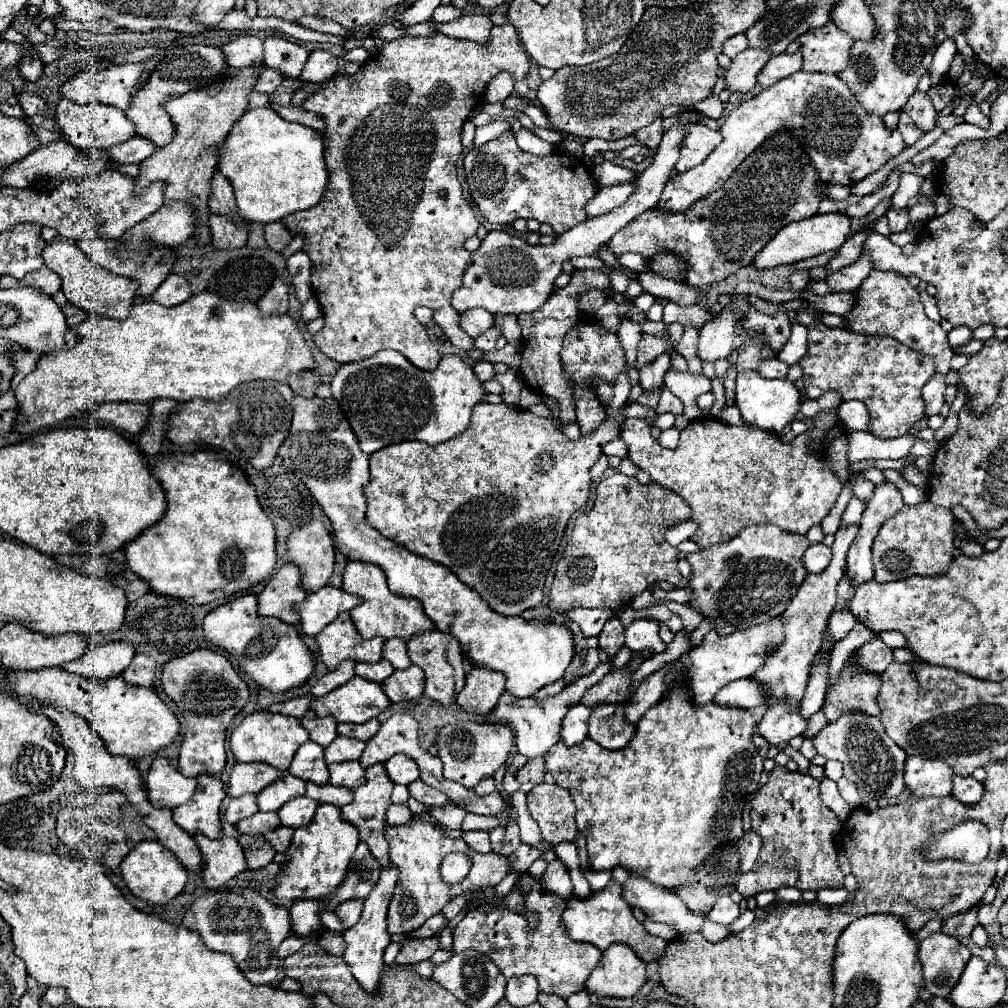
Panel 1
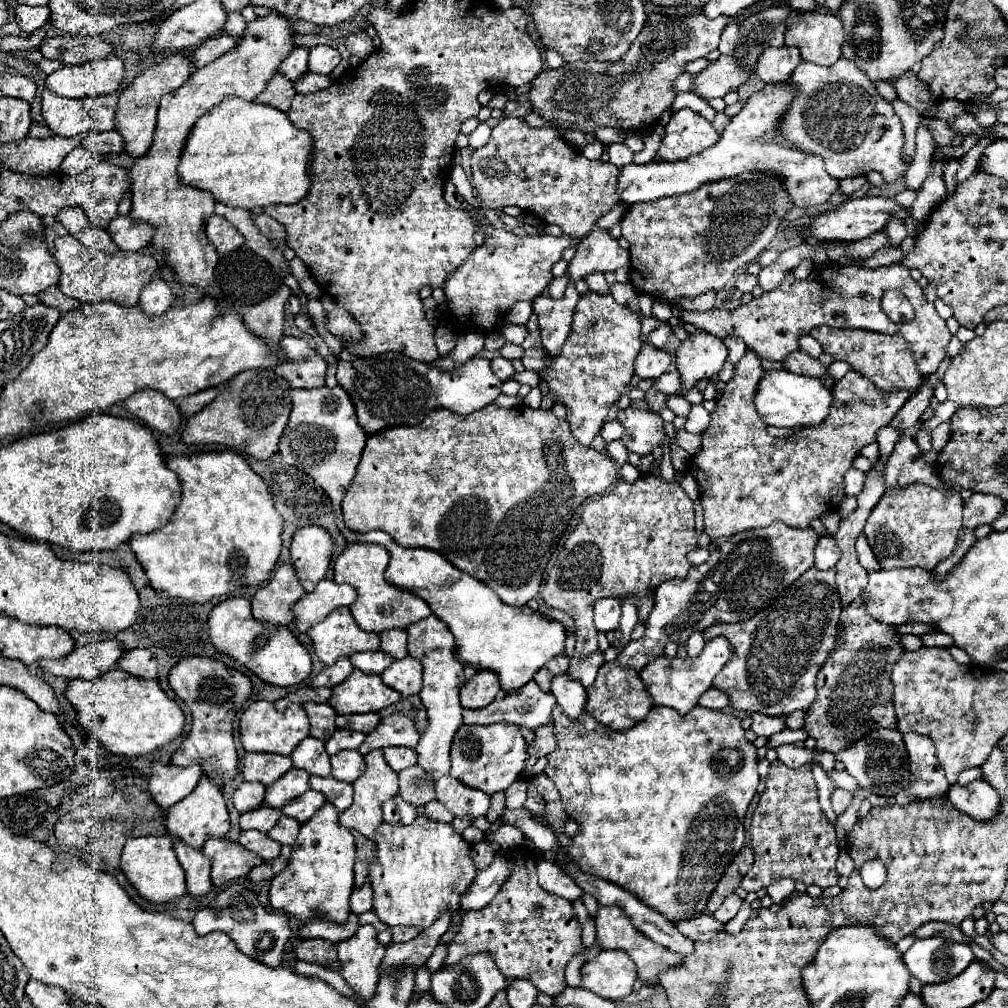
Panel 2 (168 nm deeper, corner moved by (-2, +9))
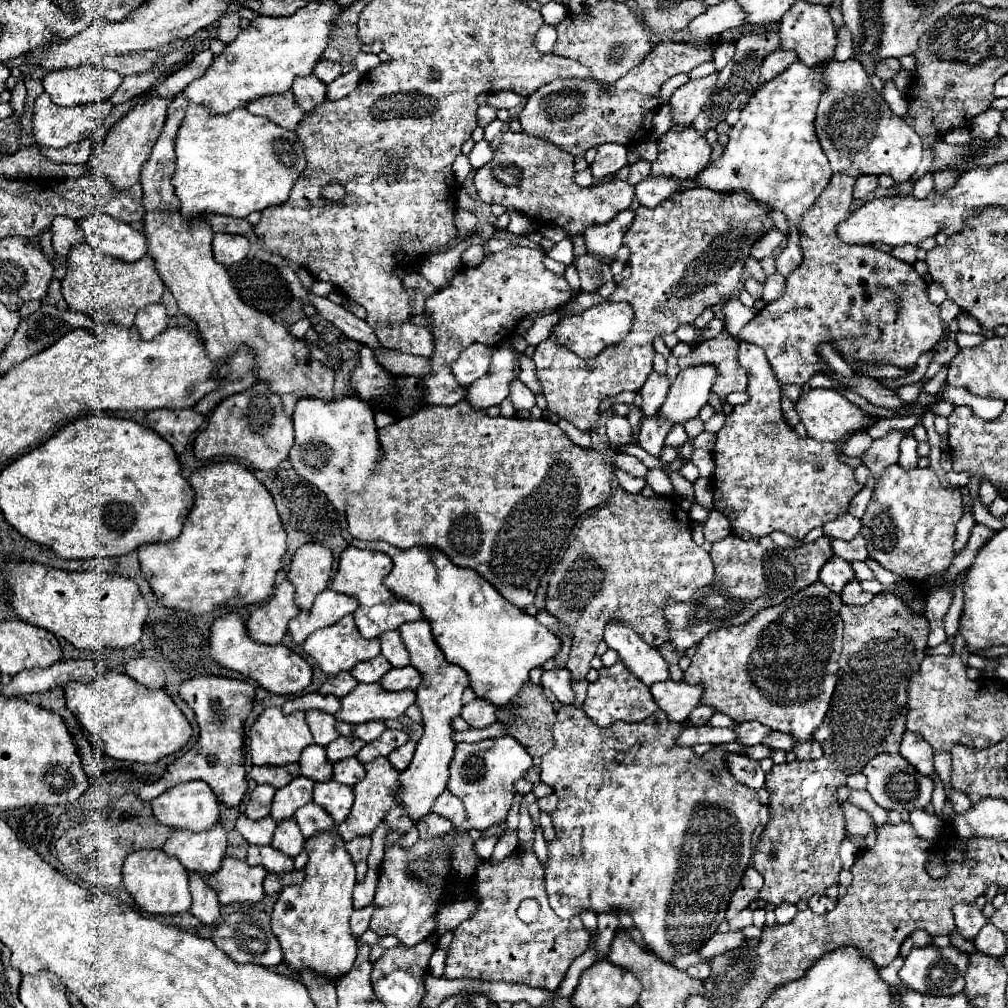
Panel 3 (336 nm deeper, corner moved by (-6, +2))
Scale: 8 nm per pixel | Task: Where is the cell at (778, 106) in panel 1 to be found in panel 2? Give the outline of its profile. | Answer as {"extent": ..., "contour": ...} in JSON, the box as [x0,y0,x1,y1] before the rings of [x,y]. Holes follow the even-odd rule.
{"extent":[764,59,908,183],"contour":[[[838,59],[830,67],[802,61],[780,85],[790,87],[790,91],[794,89],[796,97],[782,115],[782,121],[778,121],[778,127],[766,133],[764,141],[822,157],[828,175],[834,179],[878,171],[890,183],[906,173],[908,167],[900,161],[904,145],[902,121],[852,61]]]}

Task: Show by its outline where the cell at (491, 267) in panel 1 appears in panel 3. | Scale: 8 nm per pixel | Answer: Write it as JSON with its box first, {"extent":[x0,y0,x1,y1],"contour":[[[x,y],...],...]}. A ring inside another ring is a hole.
{"extent":[422,246,574,404],"contour":[[[526,246],[490,254],[480,266],[462,268],[446,288],[436,290],[426,300],[424,316],[428,316],[430,332],[434,336],[434,352],[428,360],[430,374],[422,378],[428,404],[456,404],[464,400],[466,386],[454,378],[452,364],[466,346],[474,342],[496,346],[512,336],[524,316],[560,308],[574,296],[564,276],[556,276],[544,268],[544,256],[546,252],[542,248]]]}

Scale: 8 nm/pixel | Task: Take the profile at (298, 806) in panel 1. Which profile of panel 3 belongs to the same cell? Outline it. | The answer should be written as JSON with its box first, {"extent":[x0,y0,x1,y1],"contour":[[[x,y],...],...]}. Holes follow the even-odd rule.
{"extent":[294,802,334,840],"contour":[[[310,802],[308,806],[302,806],[302,810],[296,810],[294,820],[298,822],[306,840],[320,832],[334,830],[334,820],[330,818],[330,814],[326,814],[326,810],[318,808],[314,802]]]}

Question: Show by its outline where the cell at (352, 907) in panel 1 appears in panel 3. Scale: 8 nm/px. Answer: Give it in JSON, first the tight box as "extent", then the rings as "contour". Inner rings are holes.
{"extent":[354,870,378,908],"contour":[[[368,870],[364,882],[358,882],[354,888],[354,908],[364,908],[374,900],[376,894],[376,884],[378,884],[378,872]]]}

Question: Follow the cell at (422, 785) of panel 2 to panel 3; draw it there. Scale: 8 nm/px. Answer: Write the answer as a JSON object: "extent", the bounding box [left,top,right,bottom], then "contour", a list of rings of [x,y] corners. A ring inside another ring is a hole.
{"extent":[384,806,414,832],"contour":[[[392,806],[386,816],[384,822],[390,826],[390,832],[408,832],[414,824],[408,816],[404,816],[404,810],[400,806]]]}

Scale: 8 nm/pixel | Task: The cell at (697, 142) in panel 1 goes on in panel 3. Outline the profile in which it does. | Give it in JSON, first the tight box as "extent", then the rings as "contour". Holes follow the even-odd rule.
{"extent":[652,126,712,180],"contour":[[[672,126],[658,140],[658,158],[652,164],[652,176],[690,180],[710,162],[712,148],[706,138],[698,138],[692,126]]]}

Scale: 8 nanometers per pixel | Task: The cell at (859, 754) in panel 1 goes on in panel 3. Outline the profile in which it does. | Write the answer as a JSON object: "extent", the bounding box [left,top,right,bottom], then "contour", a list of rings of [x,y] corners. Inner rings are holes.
{"extent":[862,754,934,812],"contour":[[[880,754],[876,758],[872,758],[862,774],[866,774],[868,778],[868,792],[874,798],[874,802],[884,808],[886,812],[896,810],[896,812],[912,812],[912,810],[924,810],[926,804],[932,800],[932,790],[934,790],[934,782],[930,778],[926,778],[924,774],[918,774],[918,770],[914,770],[914,766],[910,766],[900,754],[890,756],[890,754]]]}

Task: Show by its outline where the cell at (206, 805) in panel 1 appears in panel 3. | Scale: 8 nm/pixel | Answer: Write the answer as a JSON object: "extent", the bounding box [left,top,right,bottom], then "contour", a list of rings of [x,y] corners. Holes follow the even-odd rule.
{"extent":[162,824,226,876],"contour":[[[216,824],[206,832],[190,832],[178,828],[172,830],[162,850],[164,854],[178,858],[188,872],[208,876],[218,872],[224,860],[226,830],[222,824]]]}

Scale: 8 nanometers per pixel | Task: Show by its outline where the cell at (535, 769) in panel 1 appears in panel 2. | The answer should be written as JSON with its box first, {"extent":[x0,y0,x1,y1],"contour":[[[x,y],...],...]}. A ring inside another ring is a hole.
{"extent":[528,725,556,759],"contour":[[[552,725],[540,727],[534,735],[536,735],[536,741],[528,747],[528,755],[530,755],[530,757],[540,759],[540,757],[550,755],[550,753],[556,749],[556,741],[554,741],[554,729],[552,729]]]}

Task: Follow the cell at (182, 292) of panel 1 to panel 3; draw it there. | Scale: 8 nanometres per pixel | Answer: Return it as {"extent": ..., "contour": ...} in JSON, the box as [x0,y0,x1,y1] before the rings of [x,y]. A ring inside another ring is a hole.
{"extent":[134,304,168,340],"contour":[[[152,304],[138,310],[134,326],[140,330],[140,340],[152,340],[168,328],[166,308],[162,304]]]}

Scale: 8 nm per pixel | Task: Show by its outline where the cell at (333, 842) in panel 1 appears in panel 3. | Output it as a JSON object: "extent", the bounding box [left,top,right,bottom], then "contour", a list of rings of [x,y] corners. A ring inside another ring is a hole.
{"extent":[270,830,358,982],"contour":[[[336,830],[310,838],[306,850],[310,856],[304,870],[306,880],[300,886],[288,886],[280,892],[272,910],[270,926],[280,942],[284,964],[288,964],[288,968],[296,972],[308,968],[316,976],[336,982],[350,972],[358,950],[358,940],[350,930],[350,916],[354,912],[352,890],[356,886],[354,864]]]}

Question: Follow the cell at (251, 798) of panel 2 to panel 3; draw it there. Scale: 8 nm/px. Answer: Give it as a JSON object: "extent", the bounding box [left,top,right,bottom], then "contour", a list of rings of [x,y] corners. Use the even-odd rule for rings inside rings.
{"extent":[246,784,276,820],"contour":[[[260,784],[252,790],[250,794],[250,802],[246,806],[246,816],[252,820],[260,820],[270,816],[270,808],[272,808],[272,798],[274,798],[276,788],[270,784]]]}

